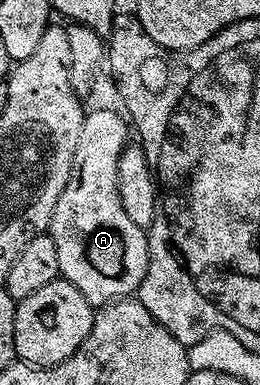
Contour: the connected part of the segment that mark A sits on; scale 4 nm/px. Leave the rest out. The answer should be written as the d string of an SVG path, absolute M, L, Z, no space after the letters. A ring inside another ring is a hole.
M91 109L86 113L69 179L55 204L47 231L55 240L60 277L75 284L95 308L136 295L149 263L146 231L127 217L119 200L119 156L130 141L131 126L118 114L113 110Z

